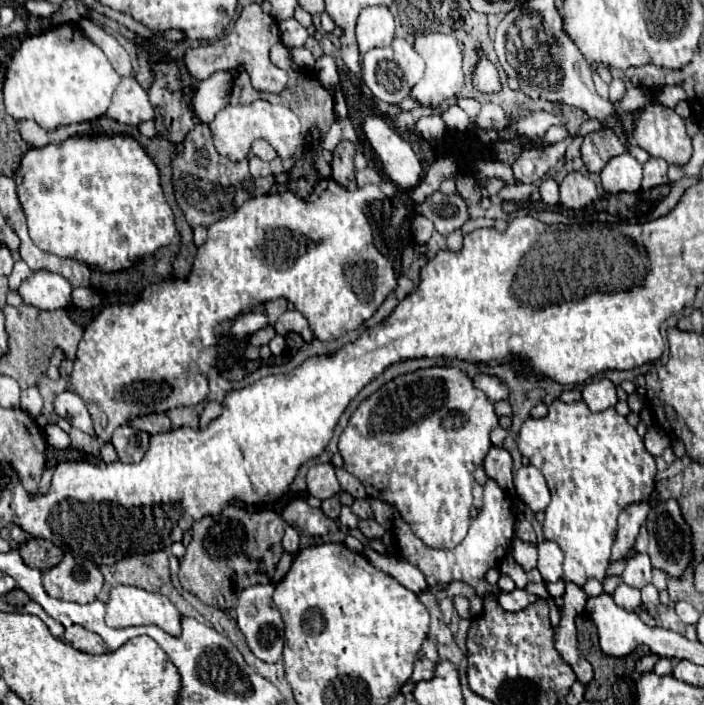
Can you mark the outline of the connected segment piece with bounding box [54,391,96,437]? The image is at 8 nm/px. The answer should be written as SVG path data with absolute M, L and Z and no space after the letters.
M64 391L60 395L56 395L54 399L54 409L56 409L56 415L58 417L64 417L66 421L70 421L72 427L78 427L80 431L94 435L94 423L92 423L92 417L84 405L84 401L72 393L72 391Z

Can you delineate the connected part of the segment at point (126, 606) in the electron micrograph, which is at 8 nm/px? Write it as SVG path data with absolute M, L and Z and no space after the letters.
M118 585L106 603L106 625L158 625L170 635L180 633L180 613L162 593L150 593L132 585Z

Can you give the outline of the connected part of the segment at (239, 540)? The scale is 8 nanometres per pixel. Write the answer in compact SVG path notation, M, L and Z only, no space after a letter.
M236 505L226 507L220 517L204 517L202 521L196 521L192 527L192 543L180 561L178 579L182 587L194 593L200 601L230 611L236 607L242 589L254 583L272 581L276 563L284 553L284 525L284 519L270 509L248 513Z

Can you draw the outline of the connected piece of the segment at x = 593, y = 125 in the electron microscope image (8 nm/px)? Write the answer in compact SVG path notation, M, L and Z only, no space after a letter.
M589 119L587 121L584 121L580 126L580 131L578 131L575 135L569 135L566 139L574 139L576 135L582 135L585 136L590 132L597 131L598 129L603 128L604 126L600 121L596 119Z

